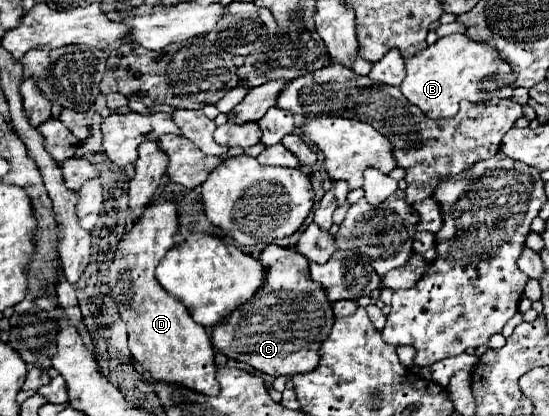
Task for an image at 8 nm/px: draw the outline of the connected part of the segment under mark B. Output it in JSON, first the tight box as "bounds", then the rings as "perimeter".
{"bounds":[400,33,516,119],"perimeter":[[[454,33],[428,45],[412,59],[406,59],[406,79],[400,89],[404,97],[420,107],[420,111],[432,119],[454,117],[460,101],[492,103],[498,105],[504,99],[512,99],[516,75],[508,61],[504,61],[498,49],[490,43],[474,41],[464,33]]]}

